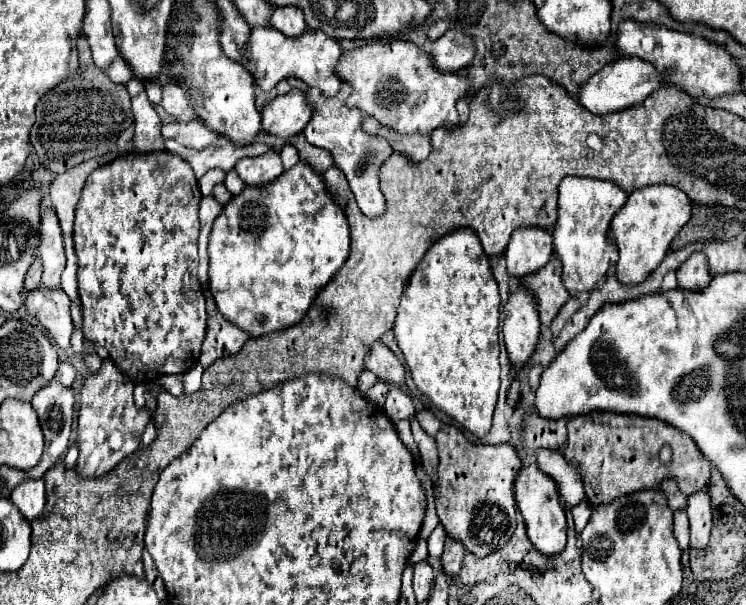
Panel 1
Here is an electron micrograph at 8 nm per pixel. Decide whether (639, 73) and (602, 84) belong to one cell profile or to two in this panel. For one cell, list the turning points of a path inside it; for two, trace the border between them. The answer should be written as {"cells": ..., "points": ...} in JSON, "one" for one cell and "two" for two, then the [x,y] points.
{"cells":"one","points":[[611,80]]}

